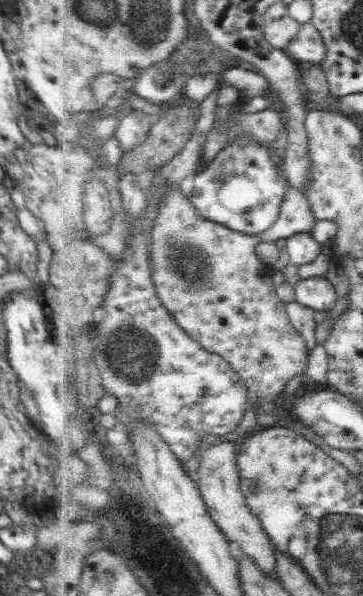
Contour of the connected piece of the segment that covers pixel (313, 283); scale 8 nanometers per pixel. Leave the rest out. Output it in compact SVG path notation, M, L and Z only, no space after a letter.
M327 277L304 279L296 286L296 299L319 311L329 312L338 303L339 291Z

